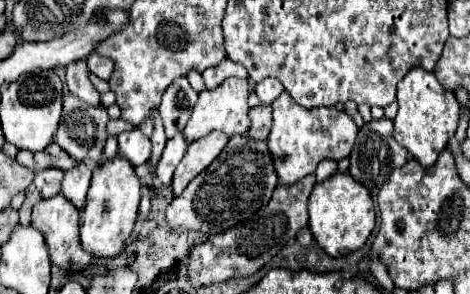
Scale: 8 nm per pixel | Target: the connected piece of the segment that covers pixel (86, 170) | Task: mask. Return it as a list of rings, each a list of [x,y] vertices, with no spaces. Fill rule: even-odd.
[[[83,162],[77,164],[77,168],[71,168],[69,172],[65,172],[65,178],[63,178],[63,188],[61,192],[77,206],[85,206],[85,198],[87,198],[87,190],[89,190],[89,184],[91,184],[91,168]]]

